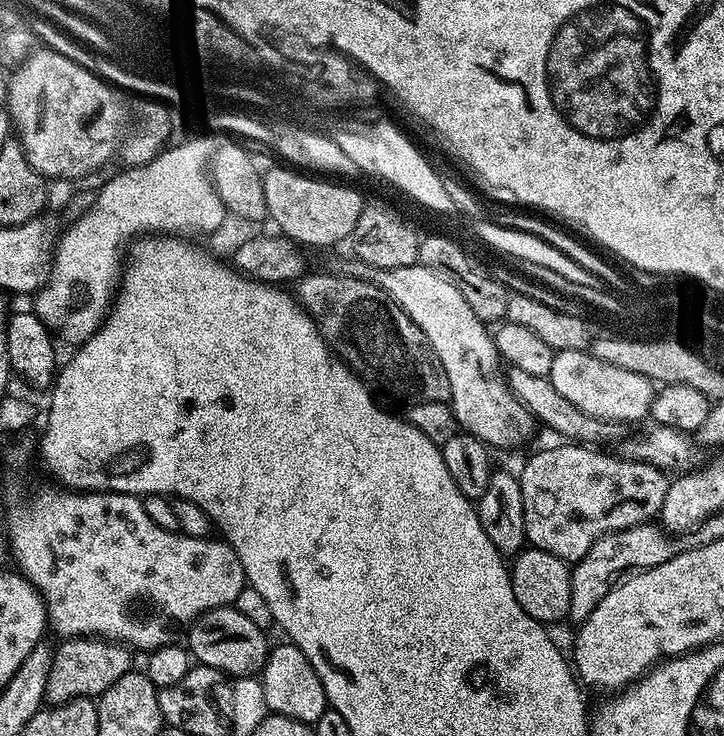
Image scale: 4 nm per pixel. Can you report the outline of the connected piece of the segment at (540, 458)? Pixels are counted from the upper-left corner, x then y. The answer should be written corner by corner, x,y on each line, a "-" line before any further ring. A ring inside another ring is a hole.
564,442
561,445
561,448
534,453
525,462
524,469
518,472
524,507
524,534
531,547
546,550
565,562
575,562
581,560
590,546
608,532
621,532
659,517
670,483
664,469
637,460
625,460
619,454
607,456
604,452
595,452
595,447
580,442

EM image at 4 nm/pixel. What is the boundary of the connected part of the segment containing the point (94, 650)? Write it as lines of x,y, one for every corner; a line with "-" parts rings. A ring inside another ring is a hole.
68,638
55,651
46,682
46,700
49,705
64,704
68,700
99,698
118,678
133,671
133,653
114,640
99,638

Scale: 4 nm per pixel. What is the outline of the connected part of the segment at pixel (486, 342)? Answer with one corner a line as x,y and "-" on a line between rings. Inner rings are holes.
355,258
349,261
342,268
343,275
379,284
418,325
422,334
426,334
433,356
442,362
442,370
446,370
446,378
450,378
450,407
457,425
467,435
477,436
489,449
522,447
531,438
532,431
538,428
537,421
513,394
502,361
496,354
493,333
484,329
481,313
462,298
462,290
419,262
397,268
375,268

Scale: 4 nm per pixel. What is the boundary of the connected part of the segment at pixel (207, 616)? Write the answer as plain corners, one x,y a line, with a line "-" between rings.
228,605
212,608
197,617
186,634
186,646
192,658
203,667
218,669
232,678
252,678
265,666
270,651
266,636
265,629
243,617
235,605

